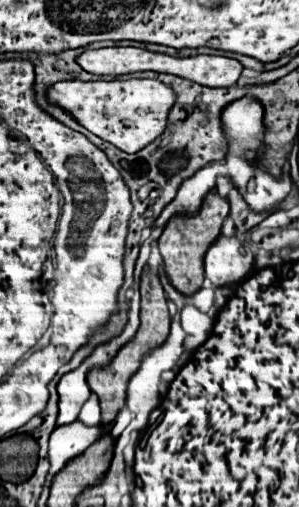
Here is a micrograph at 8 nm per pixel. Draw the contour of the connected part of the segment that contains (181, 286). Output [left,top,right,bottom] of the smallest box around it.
[158,192,228,296]

